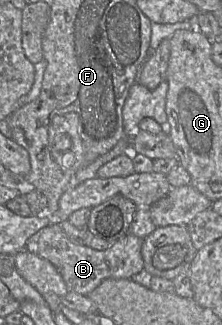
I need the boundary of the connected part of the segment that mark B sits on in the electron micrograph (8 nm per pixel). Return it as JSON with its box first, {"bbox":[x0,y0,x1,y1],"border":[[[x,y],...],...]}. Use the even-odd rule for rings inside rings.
{"bbox":[26,222,144,296],"border":[[[52,222],[32,235],[26,248],[29,252],[48,260],[54,265],[69,291],[89,296],[105,279],[132,279],[144,269],[141,255],[143,239],[130,233],[111,244],[103,251],[71,242],[61,230],[58,222]]]}

